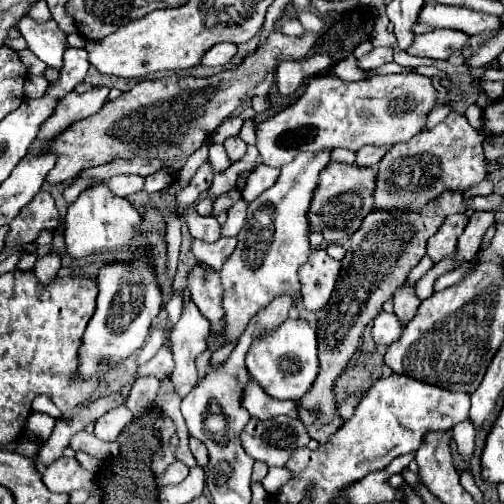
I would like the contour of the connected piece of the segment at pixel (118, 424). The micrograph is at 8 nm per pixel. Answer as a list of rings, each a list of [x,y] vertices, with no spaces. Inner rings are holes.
[[[122,404],[122,406],[110,410],[106,416],[102,416],[94,424],[94,434],[102,442],[114,442],[118,438],[118,434],[122,432],[122,428],[132,422],[132,418],[134,418],[134,414]]]

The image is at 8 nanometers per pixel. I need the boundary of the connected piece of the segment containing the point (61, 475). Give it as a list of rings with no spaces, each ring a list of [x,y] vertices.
[[[58,458],[54,464],[50,464],[42,474],[44,486],[50,492],[58,494],[70,494],[72,490],[92,490],[94,488],[94,476],[84,470],[76,458]]]

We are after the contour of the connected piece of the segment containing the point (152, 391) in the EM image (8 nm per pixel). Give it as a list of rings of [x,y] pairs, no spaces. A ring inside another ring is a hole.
[[[138,378],[128,400],[126,400],[126,406],[136,414],[140,416],[156,398],[156,392],[158,392],[158,386],[160,386],[160,380],[158,378]]]

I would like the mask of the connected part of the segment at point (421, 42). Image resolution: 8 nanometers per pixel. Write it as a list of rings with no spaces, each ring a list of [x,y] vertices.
[[[432,30],[414,38],[412,46],[406,50],[412,56],[428,56],[434,60],[446,60],[454,50],[466,46],[468,36],[458,30]]]

